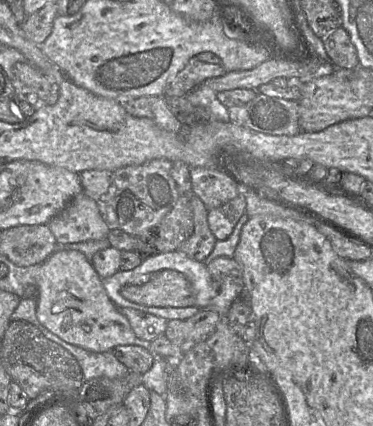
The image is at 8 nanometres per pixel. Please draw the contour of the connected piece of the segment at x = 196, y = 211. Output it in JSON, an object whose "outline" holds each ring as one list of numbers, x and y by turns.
{"outline":[[195,194,190,200,190,207,194,230,192,235,180,245,178,250,196,261,204,262,214,249,217,239,208,225,208,209]]}

